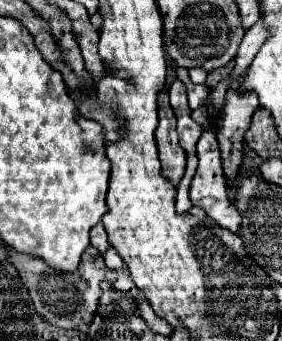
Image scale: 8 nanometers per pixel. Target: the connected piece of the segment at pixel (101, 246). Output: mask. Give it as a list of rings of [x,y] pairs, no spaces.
[[[96,224],[96,226],[92,228],[90,242],[92,242],[92,246],[96,246],[100,252],[106,252],[106,250],[108,250],[110,242],[108,242],[108,236],[106,236],[106,230],[104,230],[102,224]]]

